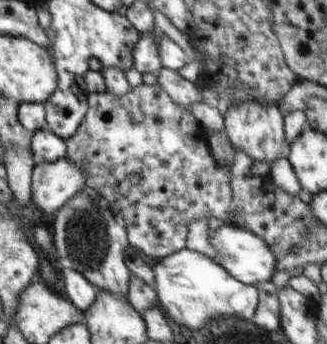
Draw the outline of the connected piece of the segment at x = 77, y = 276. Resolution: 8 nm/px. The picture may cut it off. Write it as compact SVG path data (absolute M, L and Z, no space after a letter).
M59 268L64 280L64 293L74 305L86 312L94 304L99 289L93 286L80 272Z

